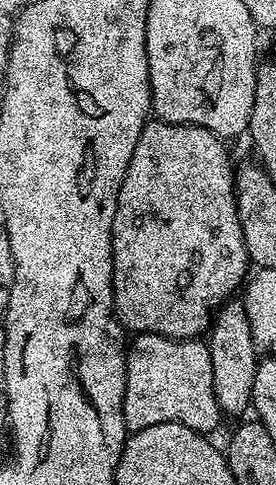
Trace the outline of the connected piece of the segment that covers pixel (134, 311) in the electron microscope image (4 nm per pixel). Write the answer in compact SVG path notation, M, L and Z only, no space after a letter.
M149 121L144 125L141 137L137 137L137 149L133 149L129 169L125 169L125 177L117 197L117 213L113 217L111 230L111 260L113 261L111 288L115 291L115 318L128 332L163 335L167 339L194 339L202 336L210 328L216 311L238 292L235 290L239 286L239 290L244 286L248 278L249 260L245 249L245 237L241 233L241 221L237 213L235 171L233 166L231 167L231 159L227 156L223 143L224 140L220 136L204 127L162 121Z

